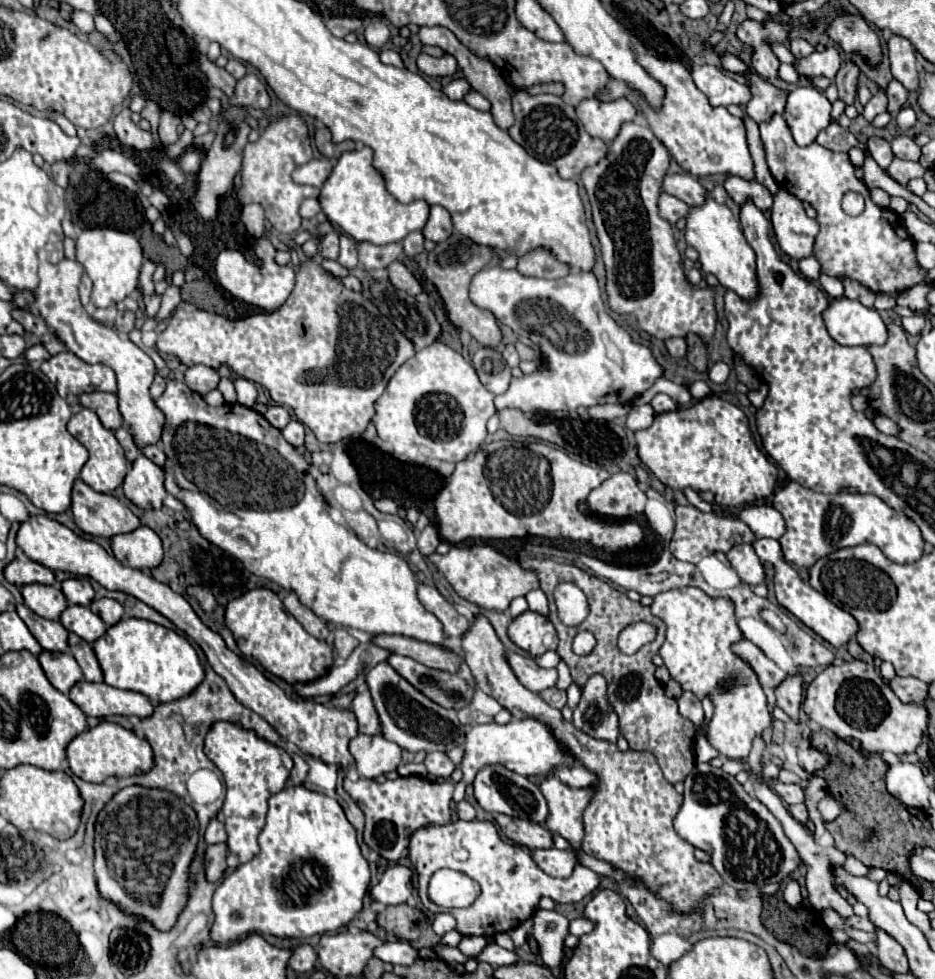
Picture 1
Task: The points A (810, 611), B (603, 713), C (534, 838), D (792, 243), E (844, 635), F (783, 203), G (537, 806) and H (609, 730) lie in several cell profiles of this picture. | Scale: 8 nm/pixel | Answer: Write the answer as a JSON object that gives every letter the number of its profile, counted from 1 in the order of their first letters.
{"A":1,"B":2,"C":3,"D":4,"E":1,"F":4,"G":5,"H":2}

